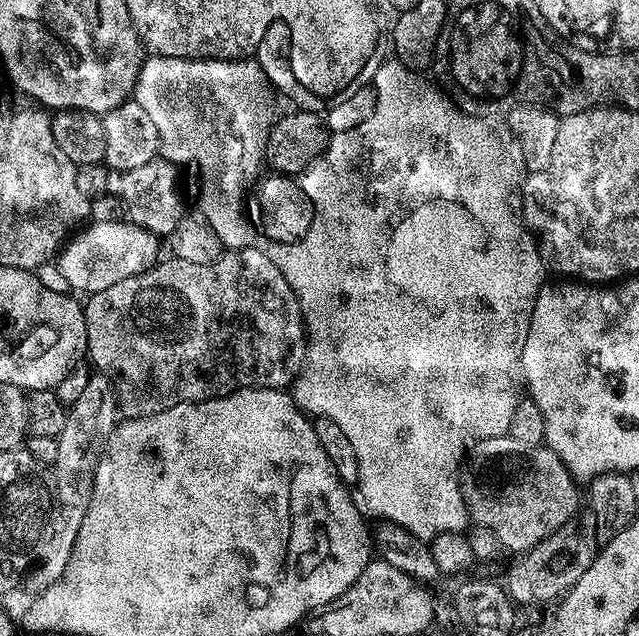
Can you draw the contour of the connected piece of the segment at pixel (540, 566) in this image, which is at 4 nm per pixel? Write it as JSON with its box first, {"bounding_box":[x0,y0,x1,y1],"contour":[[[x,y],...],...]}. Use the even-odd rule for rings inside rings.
{"bounding_box":[501,520,600,607],"contour":[[[572,520],[566,522],[556,534],[546,538],[532,550],[522,555],[520,562],[515,562],[507,570],[507,575],[501,578],[507,597],[512,603],[520,607],[535,606],[538,602],[551,602],[562,599],[577,580],[581,580],[585,568],[593,564],[596,554],[599,552],[600,543],[595,537],[594,521],[579,522]],[[520,602],[520,603],[519,603]]]}

